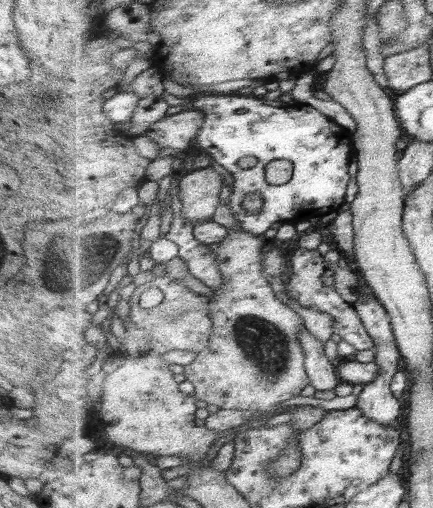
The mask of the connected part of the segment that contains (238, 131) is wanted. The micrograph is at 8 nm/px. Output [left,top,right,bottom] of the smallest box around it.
[194,102,356,236]

